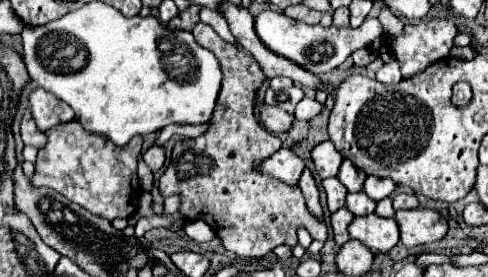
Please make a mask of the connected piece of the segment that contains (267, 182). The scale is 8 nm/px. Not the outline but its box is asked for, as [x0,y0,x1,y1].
[159,23,327,257]

